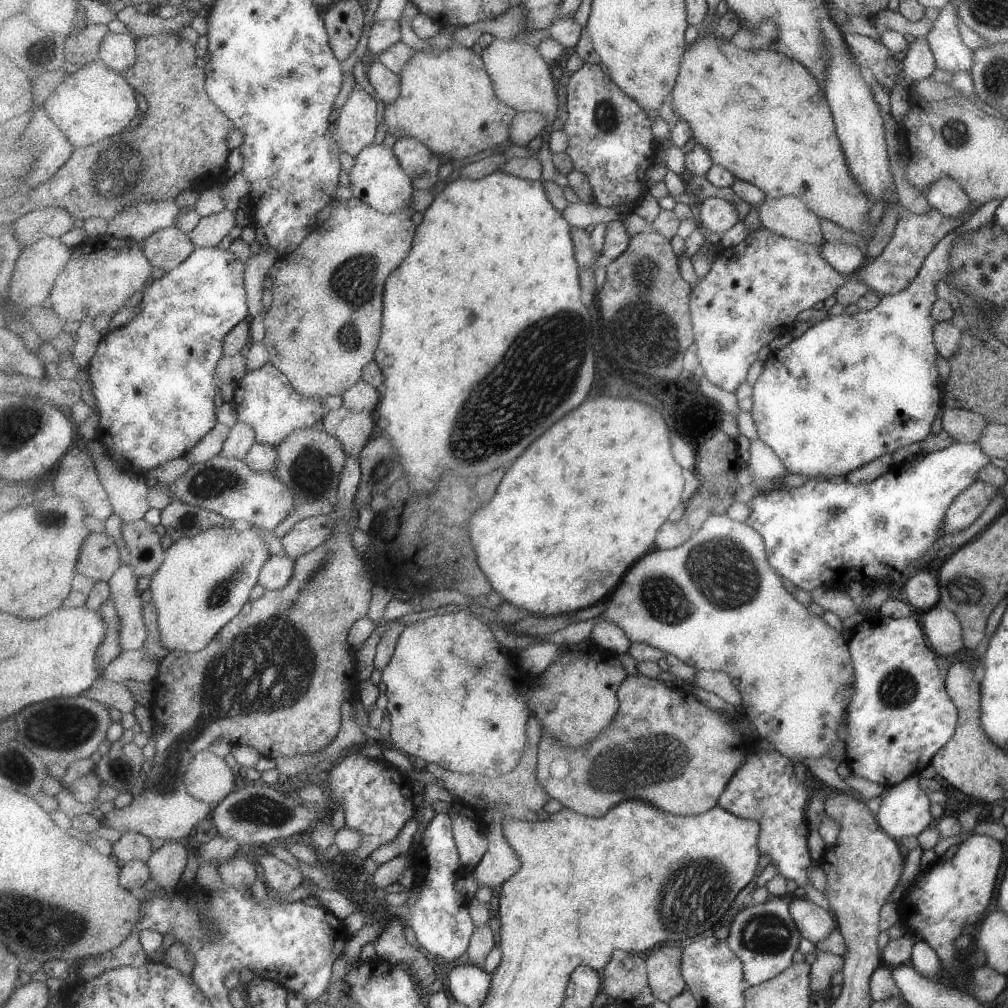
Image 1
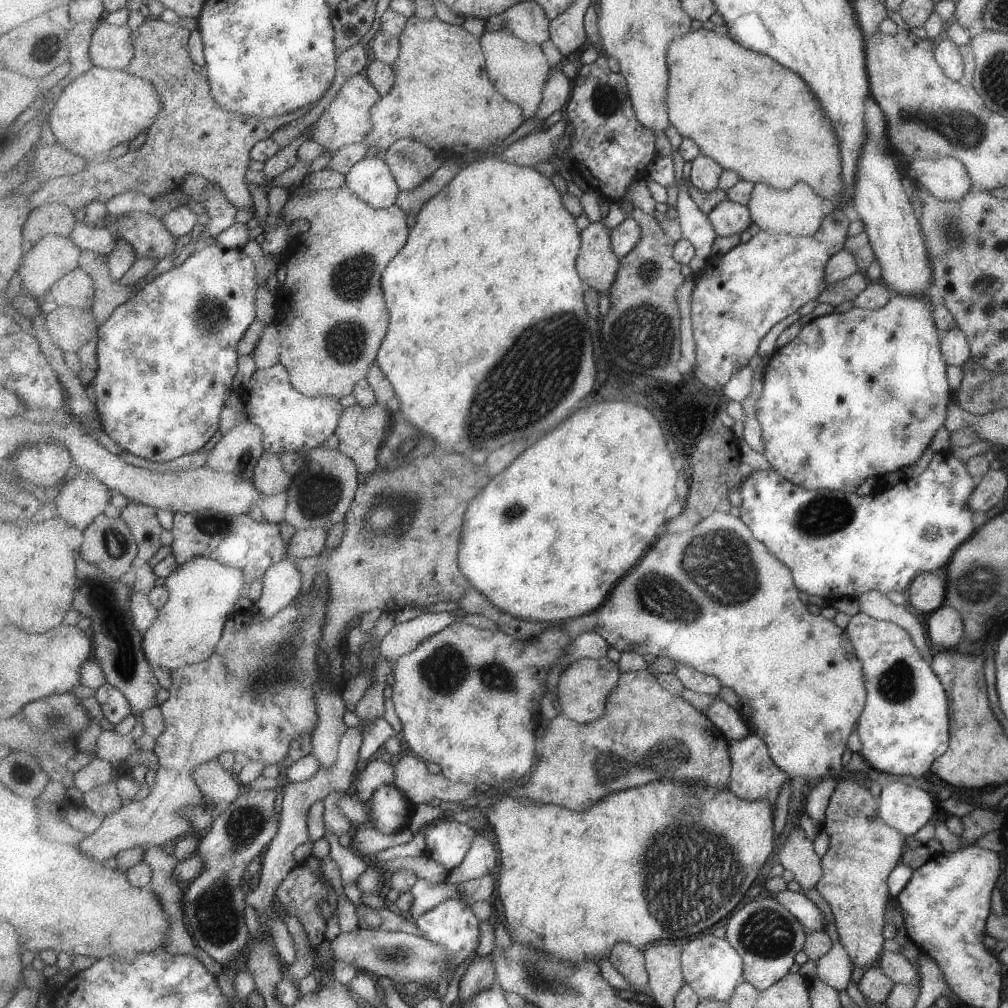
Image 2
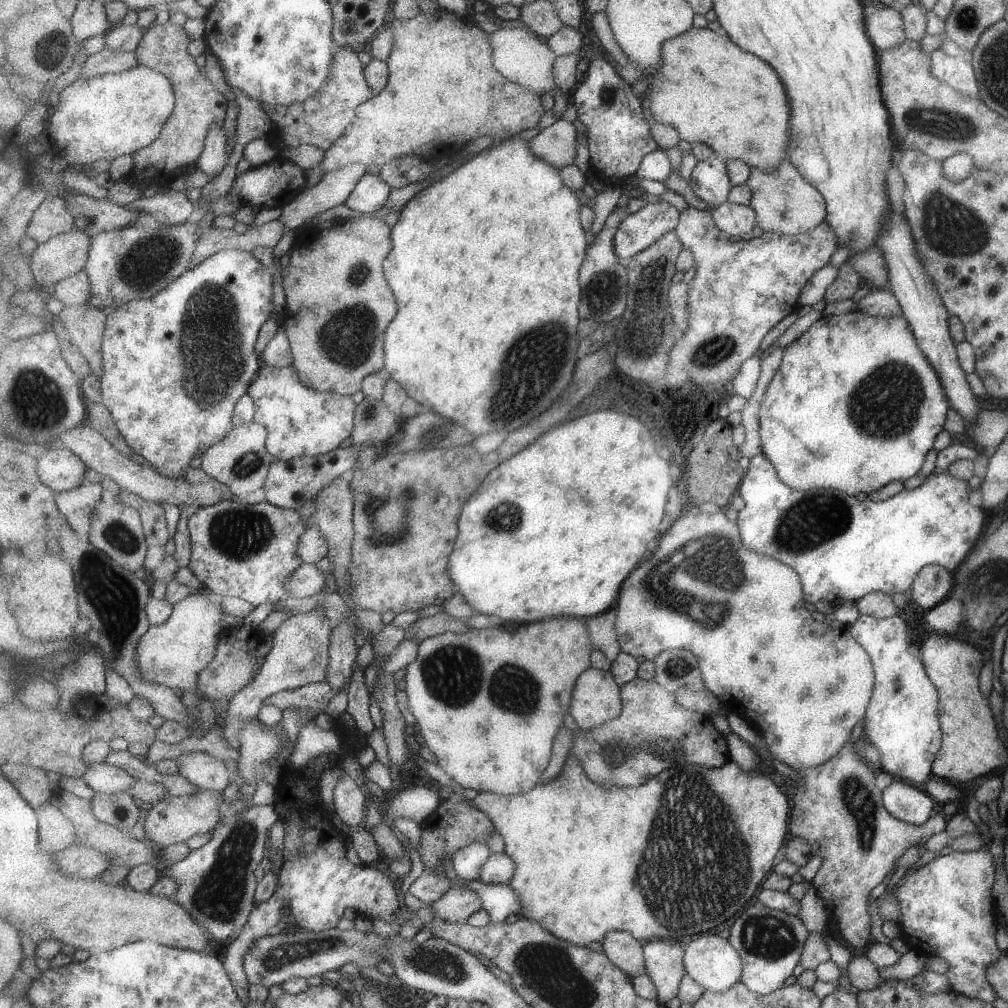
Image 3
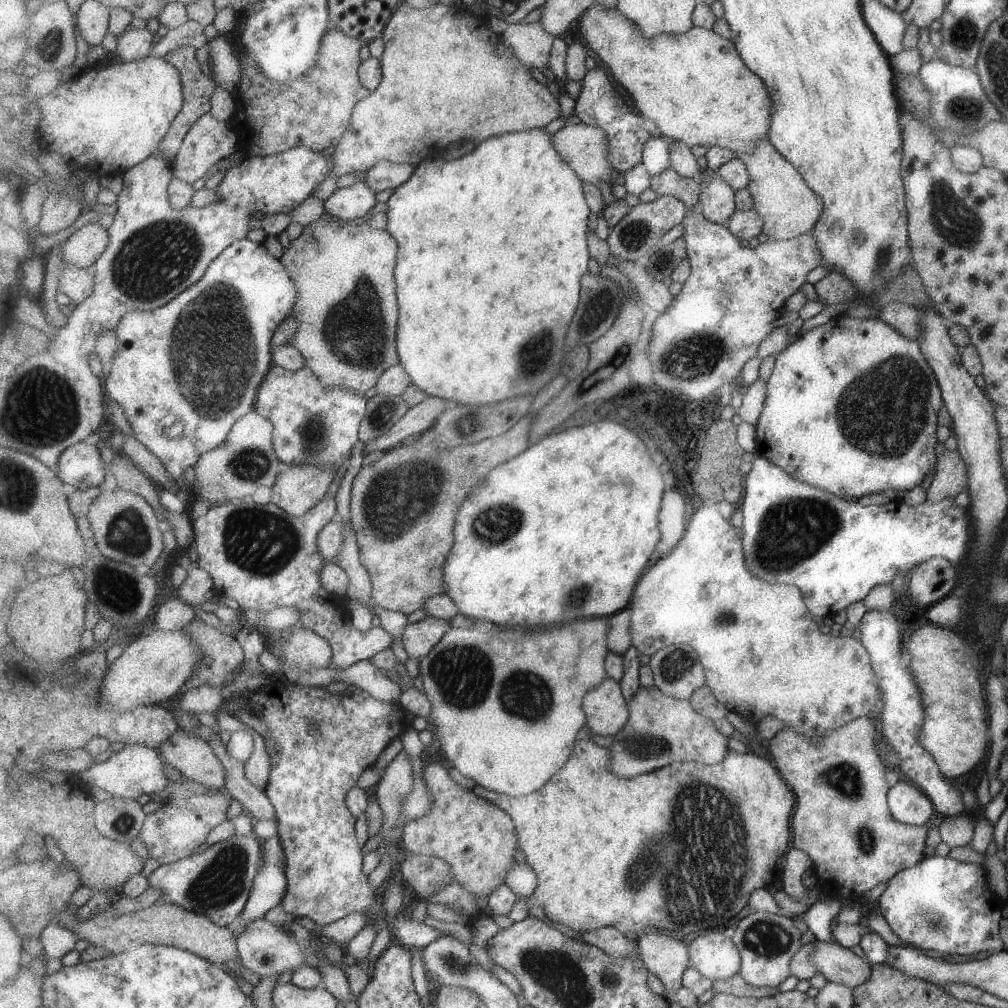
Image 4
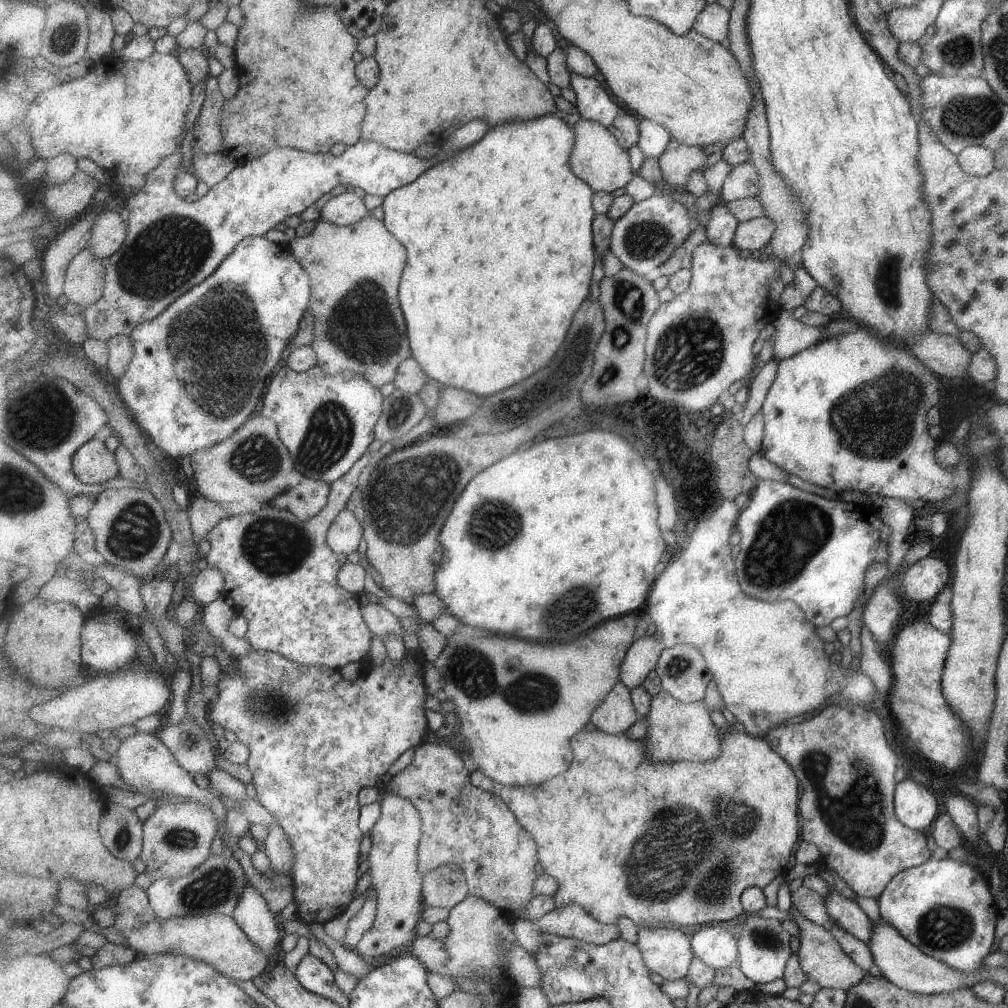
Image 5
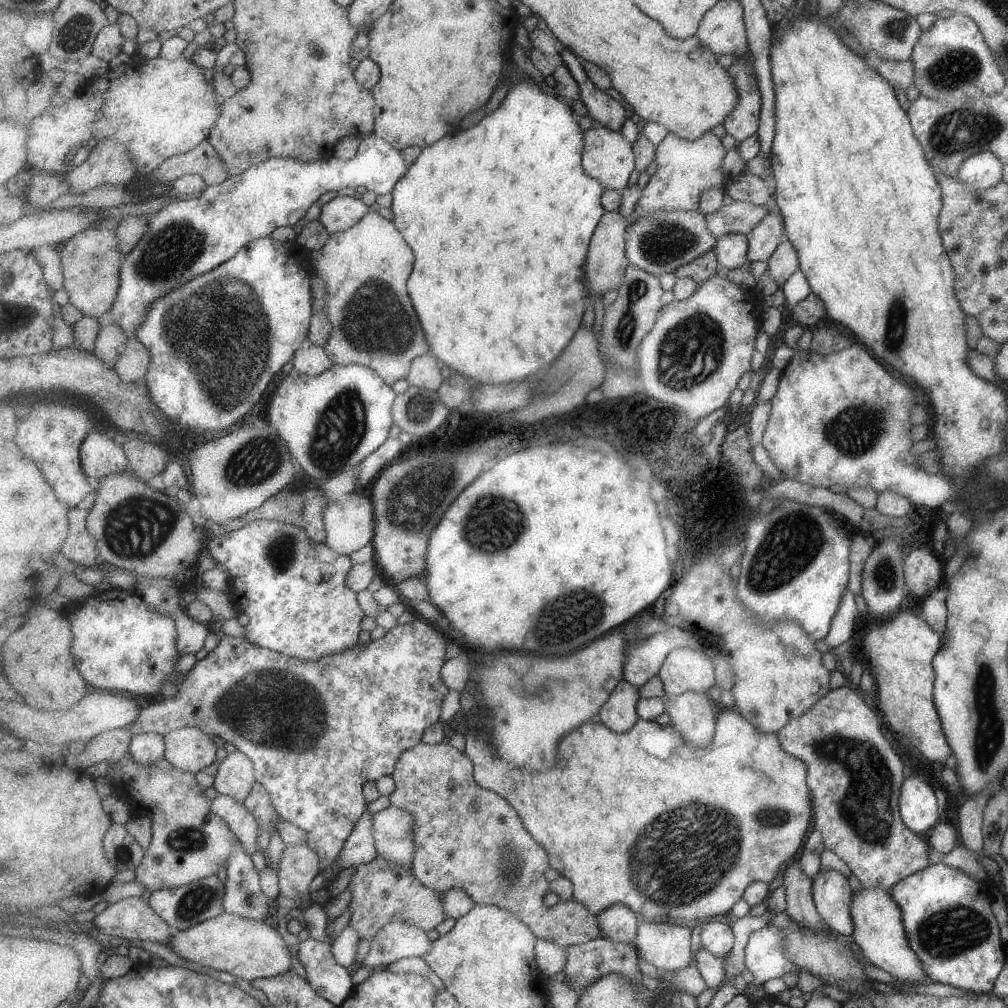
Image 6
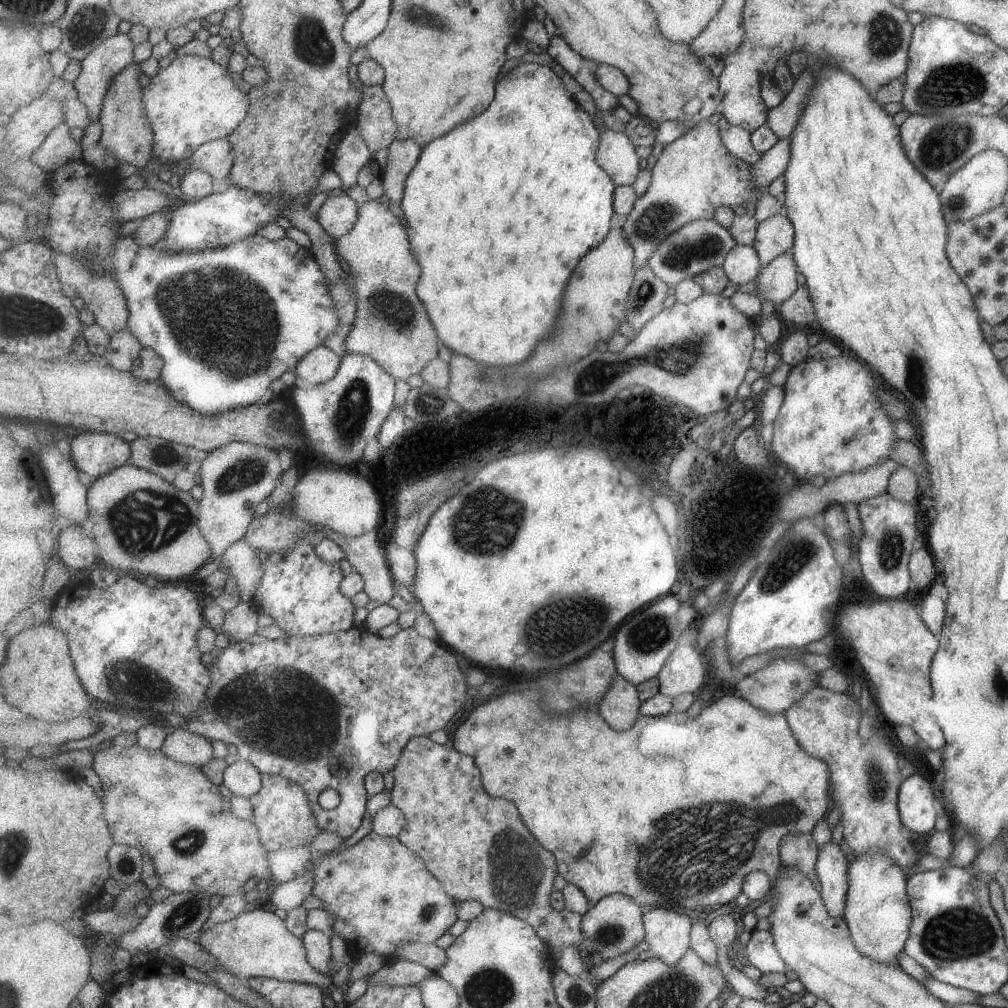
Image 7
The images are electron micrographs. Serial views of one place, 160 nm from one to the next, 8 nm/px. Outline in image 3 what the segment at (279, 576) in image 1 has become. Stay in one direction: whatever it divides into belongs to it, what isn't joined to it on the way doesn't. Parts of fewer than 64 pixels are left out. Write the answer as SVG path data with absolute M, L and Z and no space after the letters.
M301 564L291 578L285 582L285 588L289 590L291 598L305 599L318 593L325 584L325 574L315 564Z

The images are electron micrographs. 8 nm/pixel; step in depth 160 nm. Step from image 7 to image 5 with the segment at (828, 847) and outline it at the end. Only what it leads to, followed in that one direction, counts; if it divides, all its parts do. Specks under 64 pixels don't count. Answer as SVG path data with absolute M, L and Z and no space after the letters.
M829 889L823 899L824 909L830 919L857 940L868 944L871 922L856 902L846 899L832 889Z

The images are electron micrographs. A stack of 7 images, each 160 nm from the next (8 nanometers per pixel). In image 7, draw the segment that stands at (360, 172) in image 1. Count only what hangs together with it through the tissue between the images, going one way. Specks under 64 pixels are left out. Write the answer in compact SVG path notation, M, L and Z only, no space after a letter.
M345 193L344 196L329 197L317 212L318 221L336 239L351 232L359 218L360 205Z

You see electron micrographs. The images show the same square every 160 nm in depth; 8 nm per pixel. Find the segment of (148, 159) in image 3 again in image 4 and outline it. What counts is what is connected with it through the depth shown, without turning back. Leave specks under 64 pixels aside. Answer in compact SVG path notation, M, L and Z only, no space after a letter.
M185 47L184 49L177 49L169 51L164 57L165 60L171 61L182 72L182 83L184 86L186 103L183 105L182 111L178 114L177 119L174 120L173 126L170 128L169 134L162 140L162 144L158 147L158 150L153 155L163 155L171 162L175 160L184 138L187 133L192 129L192 126L196 123L196 120L207 114L212 109L212 96L218 87L216 80L213 76L205 74L203 72L203 66L197 62L197 49L193 47Z

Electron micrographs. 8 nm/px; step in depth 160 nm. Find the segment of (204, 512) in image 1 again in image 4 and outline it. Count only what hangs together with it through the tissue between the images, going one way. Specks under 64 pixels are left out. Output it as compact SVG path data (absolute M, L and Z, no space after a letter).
M329 494L300 517L291 515L273 502L262 506L253 503L252 500L235 499L227 503L215 504L206 515L194 520L195 544L199 554L197 564L199 568L208 570L212 574L217 596L223 594L225 597L235 599L240 604L241 610L245 611L254 609L268 613L277 607L299 609L301 616L294 625L282 631L261 629L259 632L263 637L266 649L269 649L276 657L282 656L282 649L290 640L290 636L298 629L316 632L331 643L333 656L329 667L334 669L353 667L355 663L369 659L381 650L387 650L395 640L393 634L381 626L371 627L368 631L358 630L349 619L345 605L341 604L342 598L329 592L322 583L322 570L326 562L329 564L330 560L320 553L318 536L337 516L335 495Z

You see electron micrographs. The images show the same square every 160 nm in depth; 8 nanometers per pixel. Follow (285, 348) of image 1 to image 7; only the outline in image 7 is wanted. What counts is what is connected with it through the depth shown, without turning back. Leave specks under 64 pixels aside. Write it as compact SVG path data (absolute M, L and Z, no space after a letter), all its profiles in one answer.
M375 197L362 203L355 228L341 238L336 239L338 256L352 274L358 300L356 325L349 335L347 353L370 356L387 369L396 379L409 378L413 374L421 375L430 360L439 356L441 346L438 330L431 320L426 304L417 294L417 282L421 278L421 266L413 256L408 230L401 224L399 216L393 214L389 203L378 202Z

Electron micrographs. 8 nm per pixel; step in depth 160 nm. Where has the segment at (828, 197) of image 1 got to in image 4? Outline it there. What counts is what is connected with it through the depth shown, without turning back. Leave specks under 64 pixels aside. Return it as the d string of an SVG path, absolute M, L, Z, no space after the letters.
M599 3L589 7L582 14L580 20L578 20L578 24L589 48L604 60L615 80L621 83L629 92L640 113L644 117L654 120L658 124L662 134L667 136L670 140L685 142L690 147L695 146L695 144L700 144L708 148L714 146L730 148L733 152L736 152L737 155L740 155L743 153L754 153L757 150L757 141L765 137L768 138L768 132L772 123L772 114L774 113L773 99L770 90L768 89L767 83L747 66L746 60L743 60L732 39L727 40L727 38L723 38L723 36L719 36L719 34L715 34L715 32L709 29L695 26L691 27L691 30L688 30L682 35L663 33L649 38L644 35L642 28L634 20L628 19L616 6L612 9L607 9Z

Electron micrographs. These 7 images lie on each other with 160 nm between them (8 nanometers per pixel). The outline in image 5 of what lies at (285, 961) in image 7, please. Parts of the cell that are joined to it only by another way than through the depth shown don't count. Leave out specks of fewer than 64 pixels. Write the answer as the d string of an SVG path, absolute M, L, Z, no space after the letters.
M212 913L173 919L155 917L152 921L142 924L141 929L133 929L122 935L127 940L126 946L131 947L135 952L141 952L144 955L169 953L197 959L213 965L219 969L219 972L225 973L235 981L254 981L265 974L265 968L269 966L268 954L251 940L234 919L234 915Z

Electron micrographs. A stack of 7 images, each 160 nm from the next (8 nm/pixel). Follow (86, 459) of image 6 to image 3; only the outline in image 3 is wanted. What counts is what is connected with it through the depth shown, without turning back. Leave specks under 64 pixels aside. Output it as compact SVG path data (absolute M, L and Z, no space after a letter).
M67 448L47 449L37 456L39 480L57 494L82 486L87 466Z

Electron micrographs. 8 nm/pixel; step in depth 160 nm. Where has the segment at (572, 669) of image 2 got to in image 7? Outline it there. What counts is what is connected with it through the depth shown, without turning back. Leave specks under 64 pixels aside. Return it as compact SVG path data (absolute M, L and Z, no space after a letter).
M617 673L611 688L600 700L598 708L601 716L615 730L626 731L638 719L642 703L638 686Z

